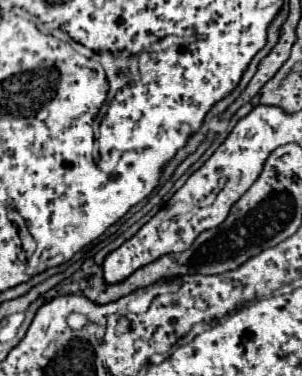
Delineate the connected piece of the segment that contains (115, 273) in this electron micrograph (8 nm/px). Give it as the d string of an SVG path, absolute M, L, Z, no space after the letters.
M122 243L118 249L108 253L108 257L102 263L104 283L108 283L108 285L122 283L124 279L128 279L134 271L138 271L142 267L144 265L136 265L136 261L124 261L124 243Z

